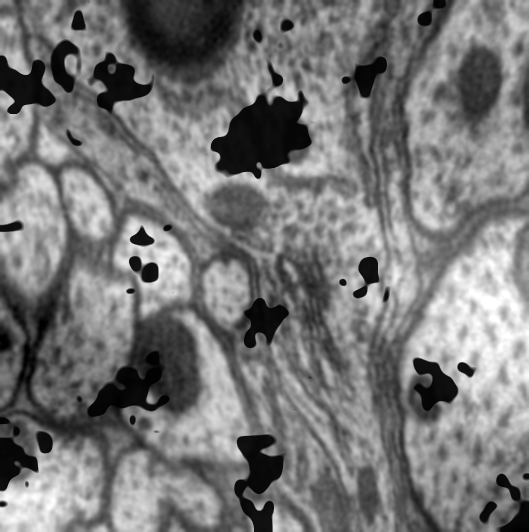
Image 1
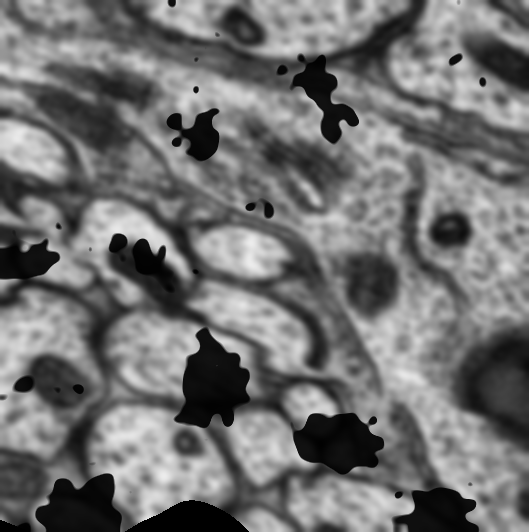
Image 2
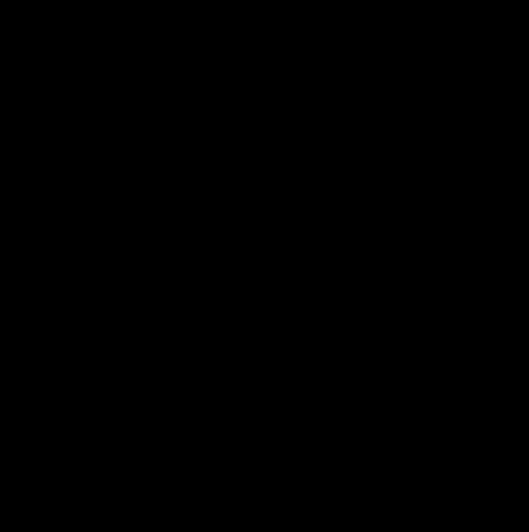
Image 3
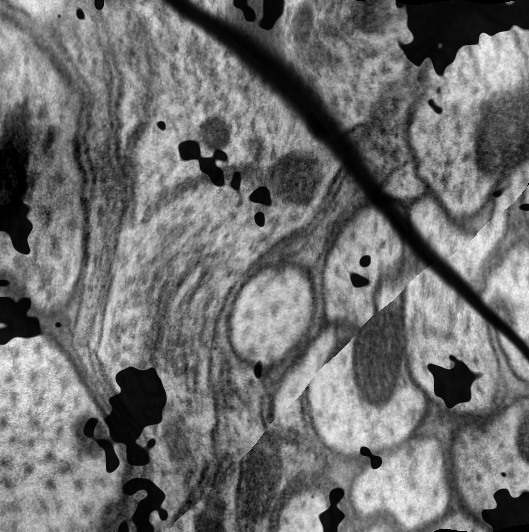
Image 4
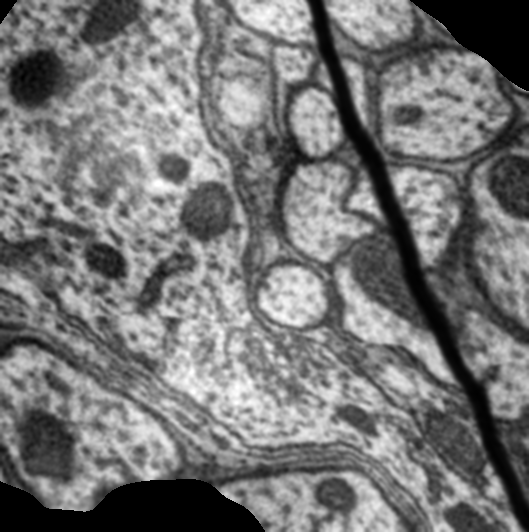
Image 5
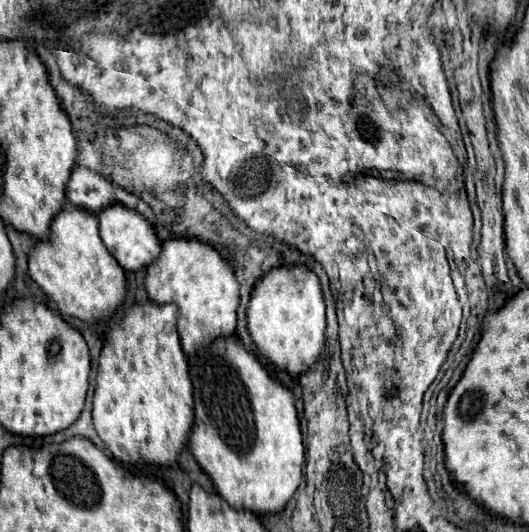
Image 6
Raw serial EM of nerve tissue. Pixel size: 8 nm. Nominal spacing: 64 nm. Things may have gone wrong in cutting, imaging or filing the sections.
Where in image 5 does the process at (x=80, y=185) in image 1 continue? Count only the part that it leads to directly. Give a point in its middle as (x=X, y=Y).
(x=319, y=129)

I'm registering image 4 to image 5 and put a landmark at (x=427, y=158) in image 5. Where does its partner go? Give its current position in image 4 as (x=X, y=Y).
(x=505, y=354)

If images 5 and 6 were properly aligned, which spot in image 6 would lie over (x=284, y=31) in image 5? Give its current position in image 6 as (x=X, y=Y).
(x=61, y=166)

